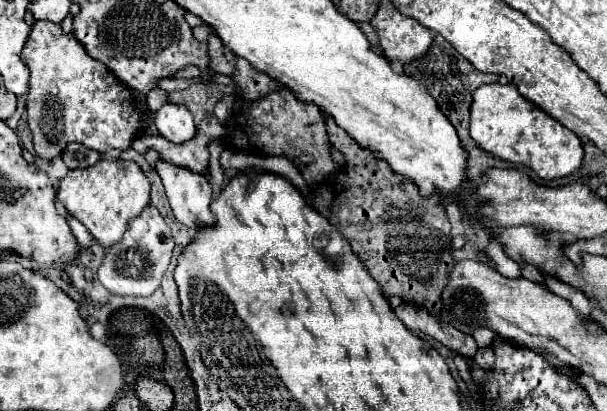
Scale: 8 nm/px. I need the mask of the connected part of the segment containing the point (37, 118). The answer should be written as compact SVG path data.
M34 21L30 37L24 45L22 53L26 65L30 67L30 93L28 93L28 125L34 135L34 149L40 157L52 159L62 153L66 143L76 141L88 147L96 147L106 157L118 157L124 149L128 149L140 129L144 129L142 117L132 107L130 89L104 67L104 63L92 59L82 43L74 35L66 35L60 25L48 21Z

